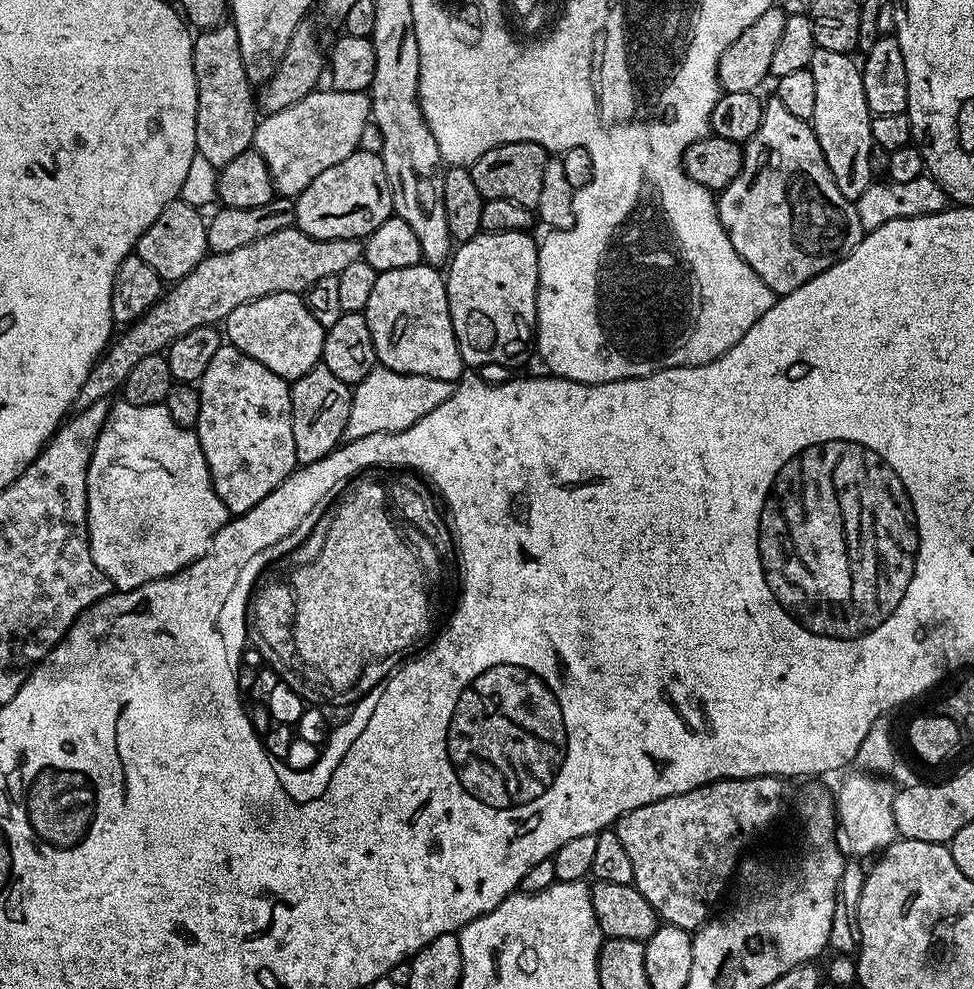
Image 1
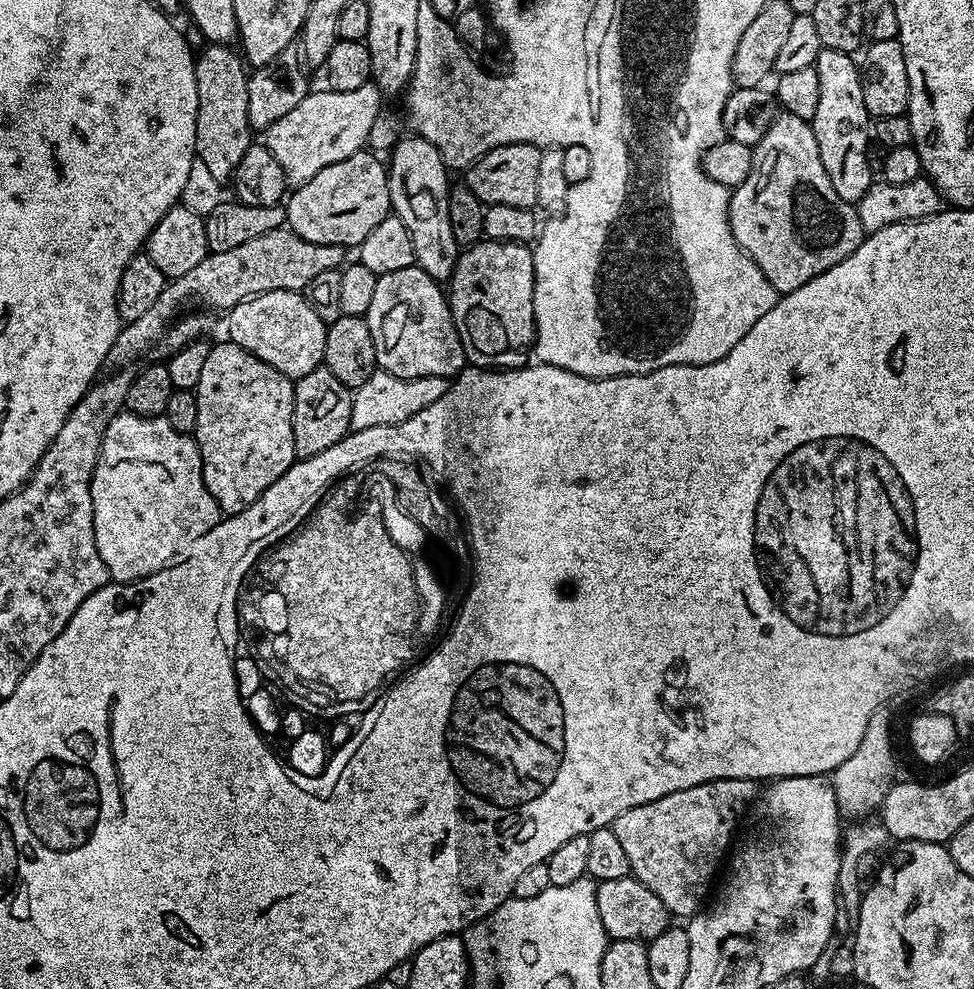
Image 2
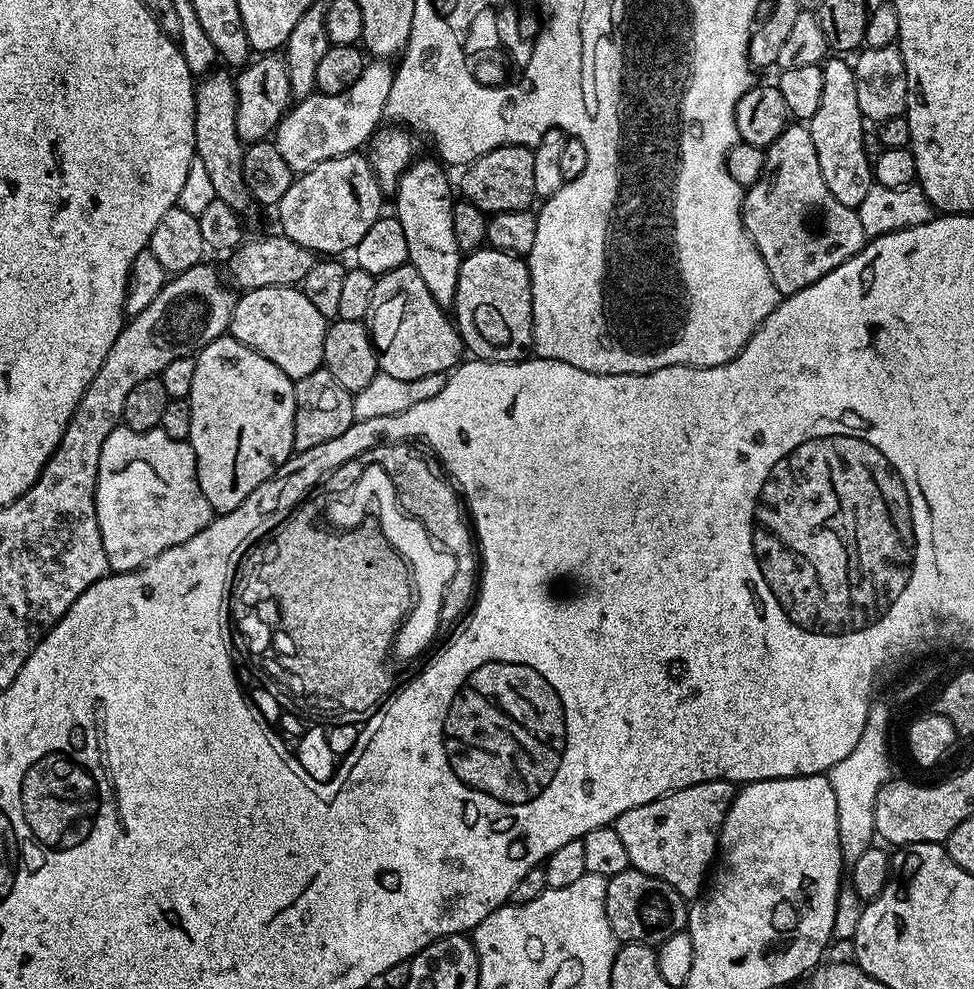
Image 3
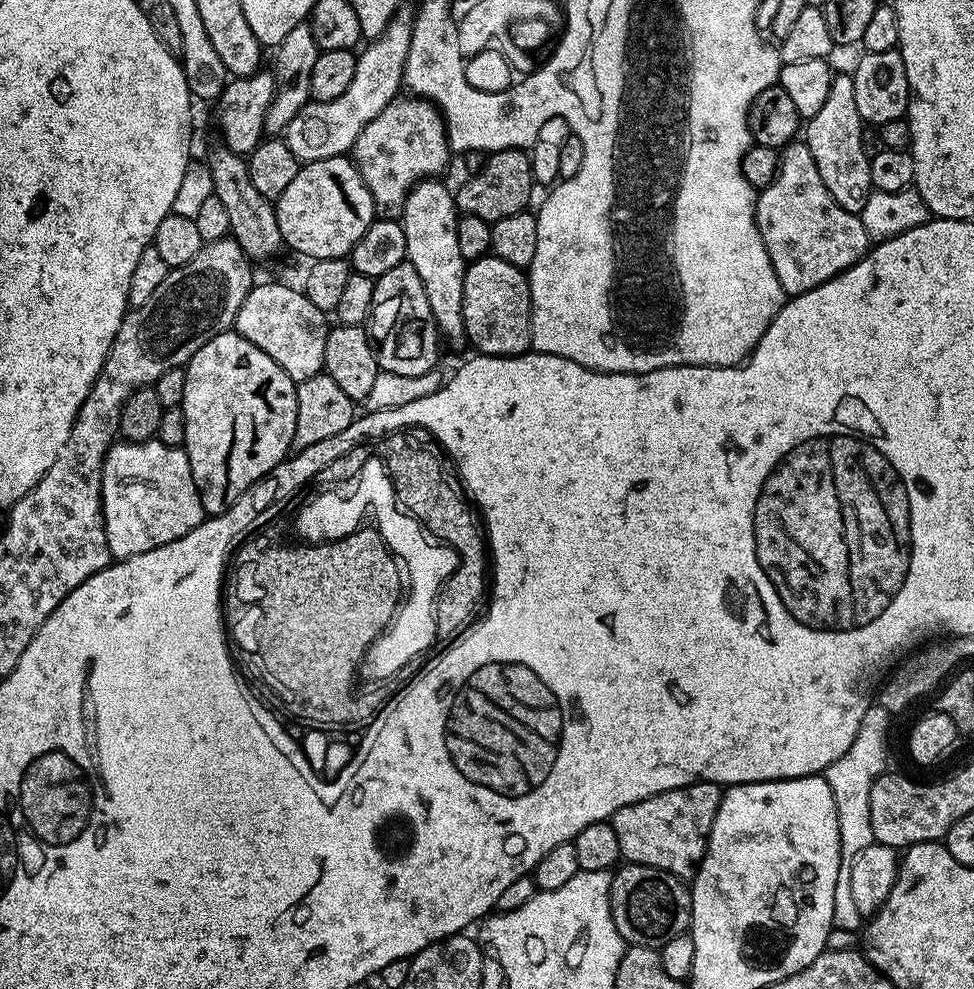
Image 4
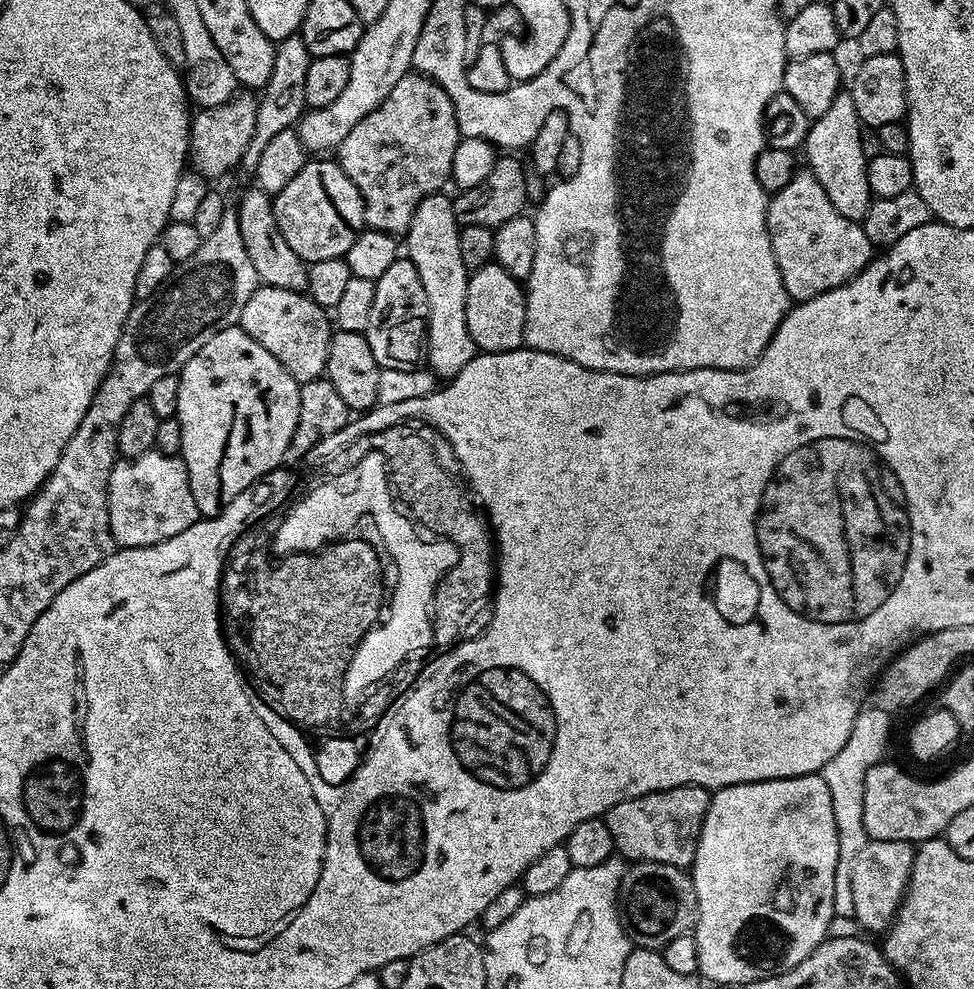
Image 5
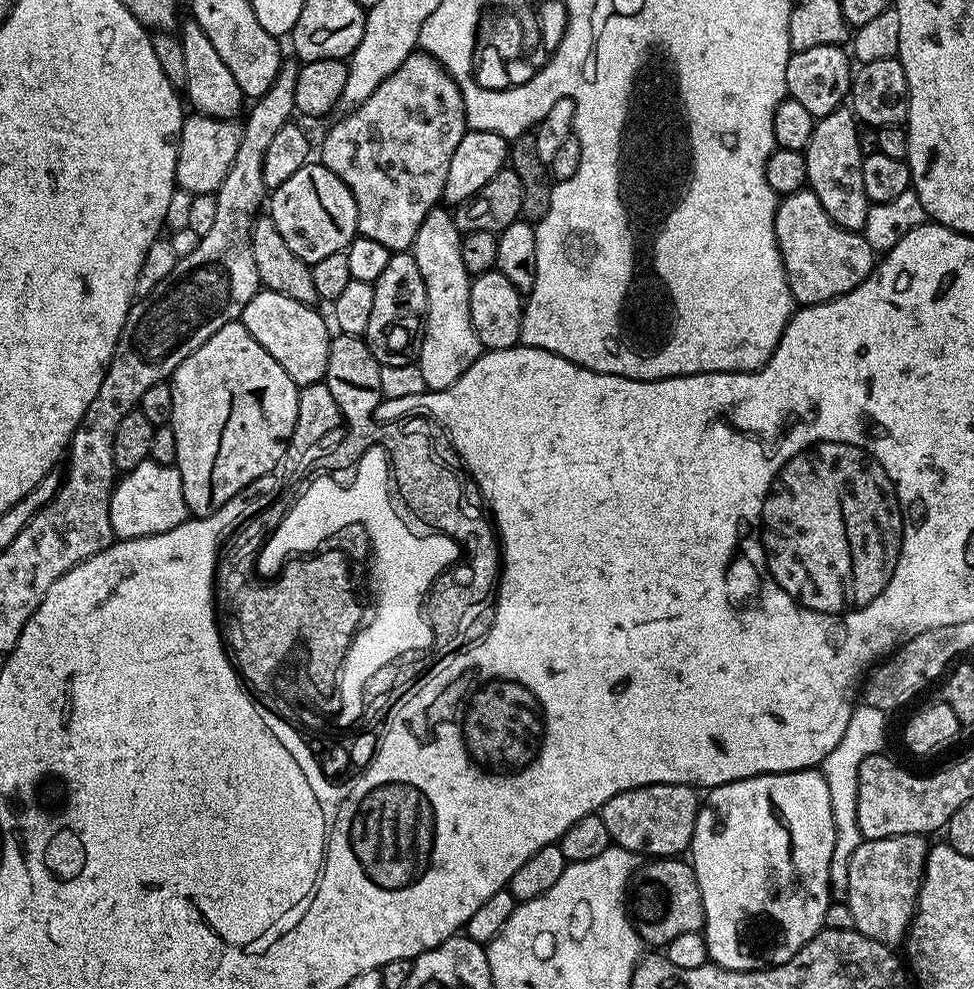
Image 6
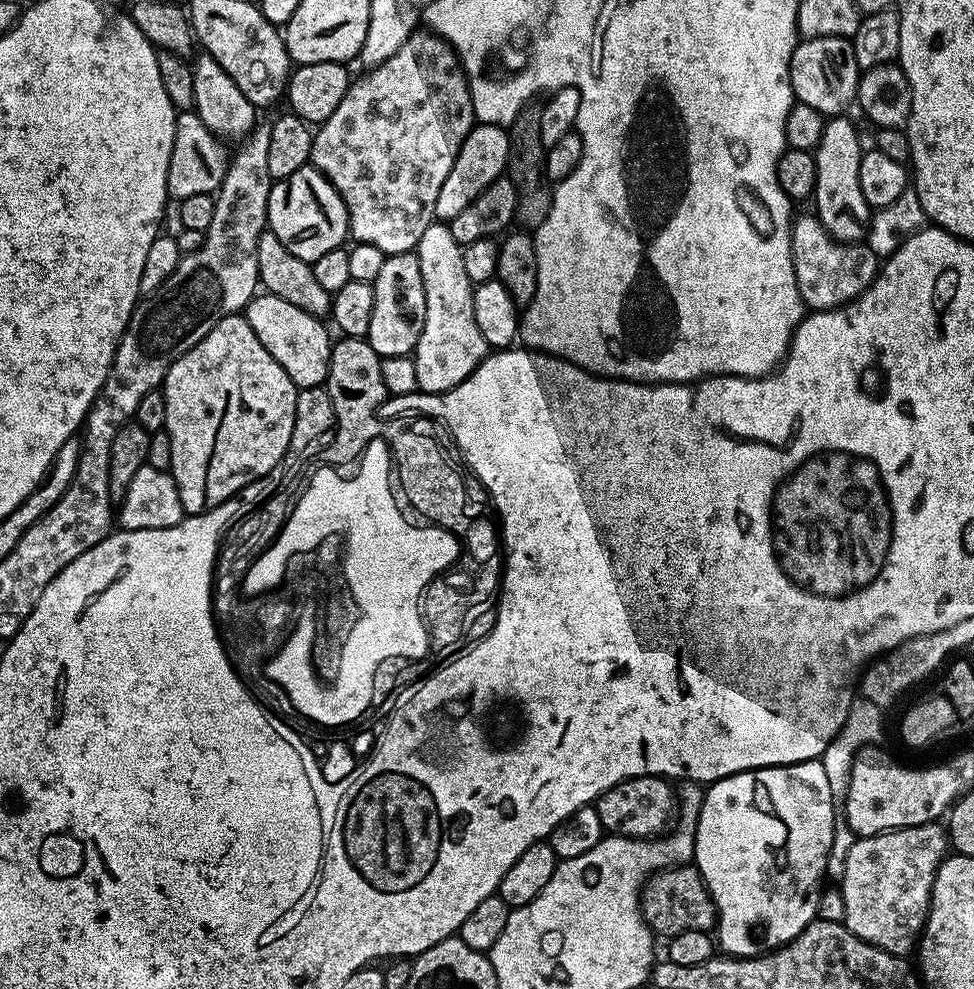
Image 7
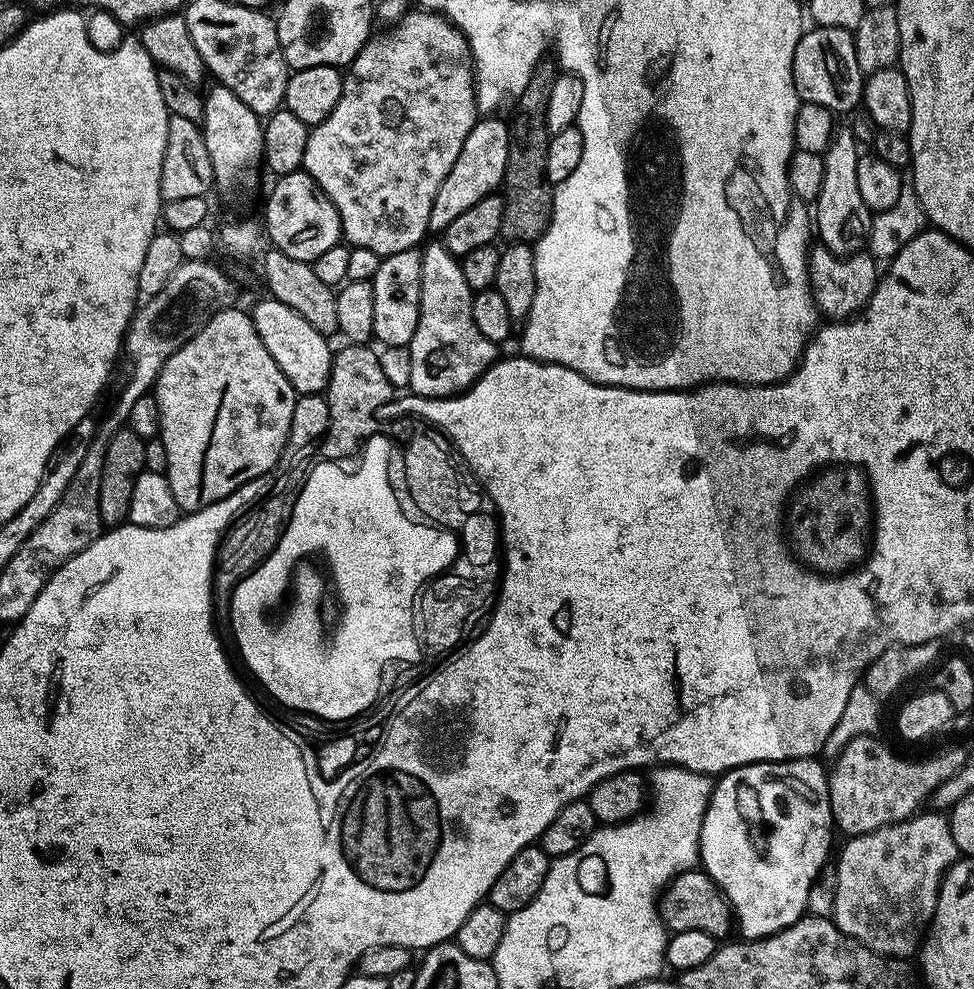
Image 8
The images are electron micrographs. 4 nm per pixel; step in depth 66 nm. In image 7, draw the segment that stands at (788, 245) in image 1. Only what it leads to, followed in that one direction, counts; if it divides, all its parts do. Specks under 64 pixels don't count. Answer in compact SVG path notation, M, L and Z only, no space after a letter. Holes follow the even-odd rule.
M814 214L799 216L797 215L792 222L792 261L794 262L794 278L798 282L800 297L804 299L805 305L817 312L825 312L857 300L876 281L878 257L874 254L874 250L870 250L864 242L844 244L836 240L824 229L822 222Z

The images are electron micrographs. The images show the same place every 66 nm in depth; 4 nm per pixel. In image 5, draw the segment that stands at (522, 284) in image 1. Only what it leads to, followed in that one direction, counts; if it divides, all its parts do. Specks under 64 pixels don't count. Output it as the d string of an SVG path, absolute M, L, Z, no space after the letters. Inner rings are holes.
M493 262L475 269L469 275L466 286L466 326L477 349L481 353L513 352L515 348L525 347L527 305L526 292L521 281L506 274L500 264Z

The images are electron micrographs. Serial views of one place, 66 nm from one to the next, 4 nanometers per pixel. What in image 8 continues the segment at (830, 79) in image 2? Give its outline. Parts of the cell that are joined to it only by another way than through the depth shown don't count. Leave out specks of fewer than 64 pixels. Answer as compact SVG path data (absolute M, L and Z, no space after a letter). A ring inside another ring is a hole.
M840 130L833 135L830 145L822 155L824 173L822 190L814 201L814 232L815 235L816 232L820 235L819 243L830 249L835 256L854 256L868 247L874 215L858 190L858 162L862 152L861 149L856 149L855 138Z

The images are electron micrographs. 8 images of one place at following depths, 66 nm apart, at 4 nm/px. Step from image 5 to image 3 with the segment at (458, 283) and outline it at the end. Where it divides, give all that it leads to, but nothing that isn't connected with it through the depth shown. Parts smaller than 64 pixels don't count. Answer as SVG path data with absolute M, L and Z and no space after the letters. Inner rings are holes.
M417 159L411 168L404 171L394 193L394 215L402 226L402 234L406 234L408 263L418 270L422 282L426 282L426 290L434 294L434 302L448 310L456 302L462 253L458 250L458 242L454 242L454 188L448 185L448 176L443 172L445 169L435 159L432 160Z

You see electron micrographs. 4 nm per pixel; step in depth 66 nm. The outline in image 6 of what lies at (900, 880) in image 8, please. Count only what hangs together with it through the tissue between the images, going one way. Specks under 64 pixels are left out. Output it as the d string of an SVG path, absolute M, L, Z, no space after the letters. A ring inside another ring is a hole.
M898 834L890 838L864 840L854 850L848 863L848 899L846 901L850 914L854 914L854 928L866 938L874 938L889 946L903 945L916 914L916 900L920 897L920 883L924 877L924 863L928 857L930 844L918 834Z

